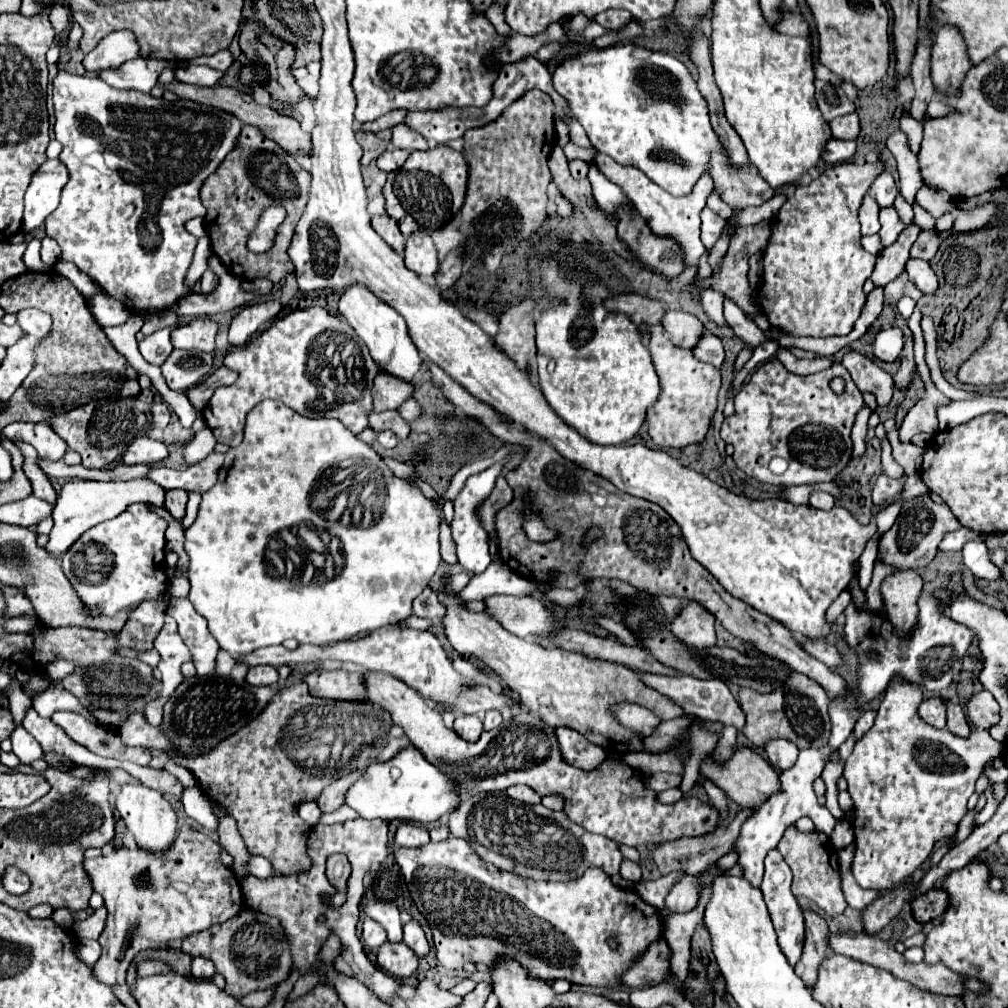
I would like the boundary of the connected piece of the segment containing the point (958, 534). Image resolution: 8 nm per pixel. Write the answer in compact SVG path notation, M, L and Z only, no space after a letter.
M958 529L954 533L946 533L944 541L940 543L940 549L942 551L960 551L964 543L968 541L984 541L984 535L980 533L974 533L974 531L968 531L968 529Z

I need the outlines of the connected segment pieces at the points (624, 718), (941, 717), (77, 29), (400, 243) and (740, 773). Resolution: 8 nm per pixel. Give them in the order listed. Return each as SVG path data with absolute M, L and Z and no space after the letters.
M622 703L614 709L618 721L630 729L638 729L638 733L652 733L654 727L660 723L660 719L650 713L648 709L642 709L640 705L634 705L634 703Z
M926 699L926 701L922 701L918 713L926 723L930 723L930 725L934 725L938 729L946 727L946 703L942 699Z
M73 24L72 28L69 32L69 42L68 45L71 47L71 51L80 51L82 55L84 55L83 51L80 49L79 43L80 39L82 38L82 29L78 24Z
M380 215L380 217L374 217L372 219L372 229L396 251L396 253L402 253L404 251L404 243L406 239L402 237L400 229L398 229L398 223L388 217L388 215Z
M736 745L732 757L722 765L716 763L712 755L706 755L704 761L700 763L700 775L710 779L716 787L720 787L728 795L728 799L736 801L740 807L760 807L772 793L780 789L778 773L772 769L772 765L760 753L756 753L746 745Z

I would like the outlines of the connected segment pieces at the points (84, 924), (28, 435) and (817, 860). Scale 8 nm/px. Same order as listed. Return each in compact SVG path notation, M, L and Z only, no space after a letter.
M100 907L84 921L74 921L72 929L78 935L78 939L98 939L104 925L106 925L106 907Z
M42 421L42 423L10 423L4 429L8 439L20 439L30 443L40 457L50 459L50 461L58 461L64 457L66 453L66 443L62 441L62 437L58 437L58 433L54 433L54 429L50 427L50 423Z
M788 827L784 833L784 839L778 843L778 851L782 853L784 861L794 873L792 881L792 893L800 899L812 901L818 909L822 909L828 915L840 915L846 909L846 899L842 895L840 885L840 871L838 871L838 855L830 843L830 839L824 833L800 833L796 827Z

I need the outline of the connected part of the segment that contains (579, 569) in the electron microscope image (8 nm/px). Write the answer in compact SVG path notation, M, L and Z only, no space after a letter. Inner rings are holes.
M432 365L432 375L434 383L442 387L446 399L456 407L456 415L476 417L488 427L492 435L500 437L504 443L524 443L530 449L520 467L506 475L508 485L514 489L514 501L496 515L498 555L510 569L524 577L528 577L530 571L530 575L538 579L544 579L546 573L556 571L554 585L564 589L576 589L586 581L604 577L626 581L638 591L654 595L674 595L680 599L696 601L704 609L708 609L734 637L742 639L746 645L752 643L760 653L780 659L794 671L808 675L830 695L836 697L848 691L846 681L838 673L828 669L824 663L804 653L800 643L786 627L782 627L770 615L752 609L744 601L738 601L714 577L710 577L710 573L706 573L706 569L702 569L702 565L698 565L698 561L690 557L690 549L686 549L686 541L682 541L678 525L670 521L670 515L662 507L646 499L622 493L610 481L604 481L588 469L582 469L572 461L560 457L560 453L544 439L526 431L518 431L518 427L514 427L512 423L502 421L502 417L494 409L486 407L476 397L470 397L470 393L462 385L458 385L442 369L436 369L436 365ZM528 489L534 497L536 507L544 513L548 525L556 527L562 533L560 539L544 545L536 545L526 539L520 527L520 497ZM590 527L602 529L602 537L594 539L586 547L584 535Z

